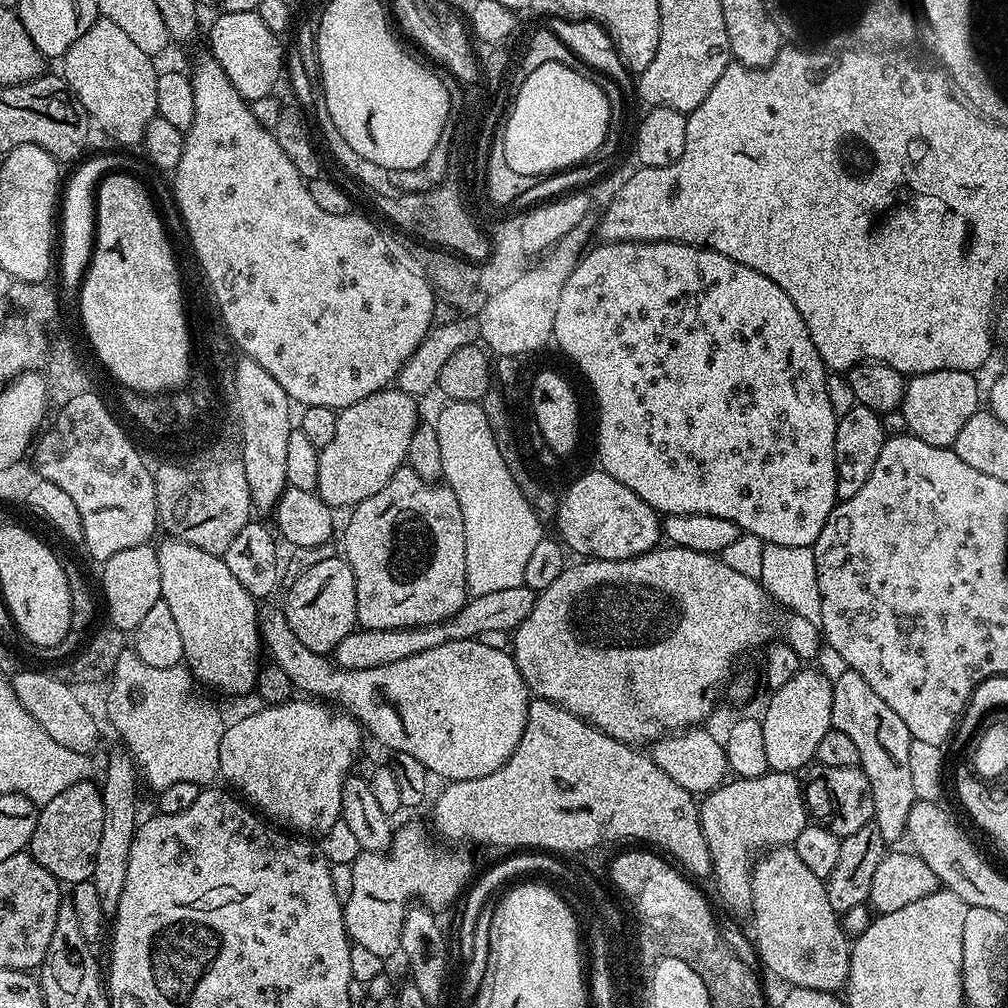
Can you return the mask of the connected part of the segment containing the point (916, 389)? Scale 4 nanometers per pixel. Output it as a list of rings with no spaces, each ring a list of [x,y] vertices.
[[[934,370],[911,377],[904,386],[902,405],[909,433],[930,446],[951,448],[966,421],[981,411],[982,388],[980,392],[976,379],[962,370]]]

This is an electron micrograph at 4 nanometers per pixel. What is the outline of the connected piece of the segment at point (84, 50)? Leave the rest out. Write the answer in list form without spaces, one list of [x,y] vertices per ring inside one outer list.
[[[97,18],[94,26],[90,26],[90,30],[86,30],[86,34],[82,34],[82,38],[78,38],[70,50],[66,50],[62,64],[62,75],[68,83],[68,89],[76,95],[78,102],[82,102],[89,117],[104,127],[105,134],[120,144],[139,145],[143,141],[146,126],[157,116],[158,68],[152,65],[155,64],[153,57],[147,56],[115,22]]]

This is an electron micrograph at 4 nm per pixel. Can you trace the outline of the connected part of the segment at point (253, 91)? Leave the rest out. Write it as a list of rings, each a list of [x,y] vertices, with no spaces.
[[[221,11],[219,15],[208,32],[212,59],[222,66],[226,78],[230,78],[234,90],[238,90],[243,100],[251,102],[273,95],[286,64],[285,49],[280,49],[281,37],[266,27],[266,22],[262,22],[256,11],[242,14]]]

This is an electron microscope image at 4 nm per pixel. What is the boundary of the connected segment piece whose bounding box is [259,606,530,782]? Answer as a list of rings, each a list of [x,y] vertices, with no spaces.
[[[261,607],[259,613],[263,647],[267,655],[268,652],[272,655],[271,663],[280,667],[286,678],[290,678],[297,693],[333,705],[341,704],[336,705],[341,709],[349,708],[353,718],[378,743],[385,744],[392,752],[418,758],[418,762],[422,762],[433,777],[441,776],[444,782],[486,778],[486,774],[494,774],[494,770],[501,768],[510,754],[514,754],[526,726],[530,693],[515,660],[495,643],[484,646],[479,638],[446,642],[442,646],[434,646],[434,650],[422,650],[422,654],[414,654],[386,666],[374,666],[370,670],[346,670],[336,667],[327,655],[302,646],[294,630],[290,630],[283,607]]]

